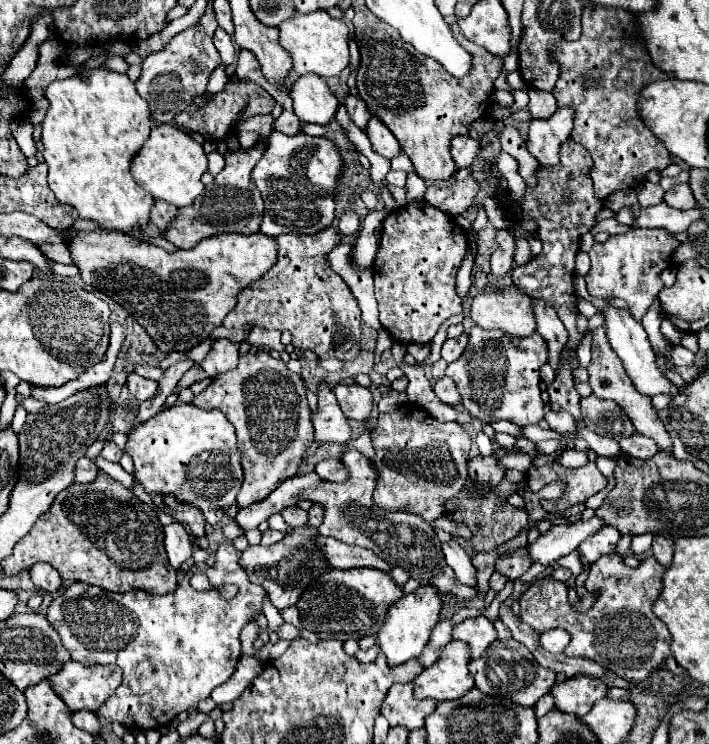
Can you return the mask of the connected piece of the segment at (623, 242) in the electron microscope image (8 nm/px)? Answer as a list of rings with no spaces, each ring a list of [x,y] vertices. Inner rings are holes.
[[[630,229],[624,235],[612,235],[606,243],[594,243],[590,249],[592,267],[586,275],[586,289],[596,299],[624,299],[636,321],[644,317],[658,293],[664,289],[660,273],[670,267],[672,251],[680,243],[662,229]]]

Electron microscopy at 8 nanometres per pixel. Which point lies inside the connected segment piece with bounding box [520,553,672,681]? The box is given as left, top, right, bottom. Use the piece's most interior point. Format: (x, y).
(621, 633)

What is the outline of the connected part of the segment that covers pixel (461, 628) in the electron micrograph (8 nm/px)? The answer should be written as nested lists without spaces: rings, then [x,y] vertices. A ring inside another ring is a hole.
[[[484,615],[462,621],[460,625],[454,627],[454,633],[452,633],[452,635],[454,635],[454,639],[464,641],[464,643],[470,645],[470,655],[472,655],[472,659],[482,657],[484,651],[498,639],[492,621],[486,619]]]

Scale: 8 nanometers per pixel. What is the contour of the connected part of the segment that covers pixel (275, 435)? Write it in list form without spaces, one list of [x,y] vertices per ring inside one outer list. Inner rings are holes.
[[[262,349],[254,355],[248,353],[240,357],[240,363],[234,371],[218,375],[206,387],[206,391],[194,397],[192,403],[208,411],[220,409],[236,427],[244,465],[244,483],[236,503],[238,509],[244,509],[268,497],[284,479],[296,475],[306,449],[314,441],[314,427],[302,377],[290,373],[280,357],[272,357]]]

